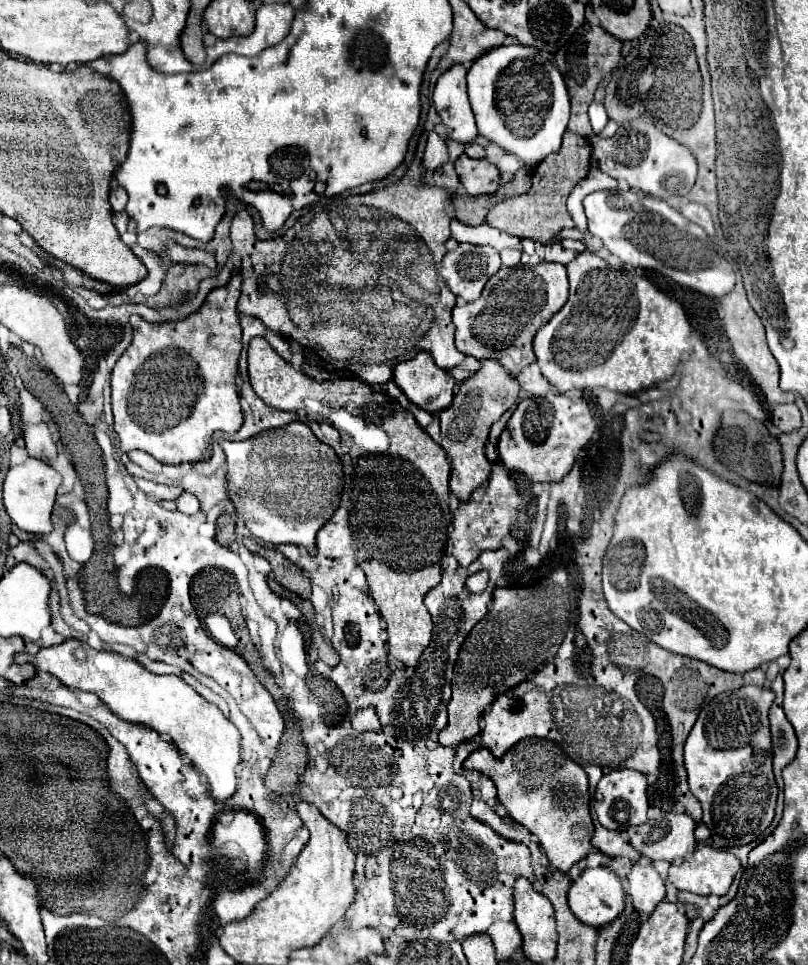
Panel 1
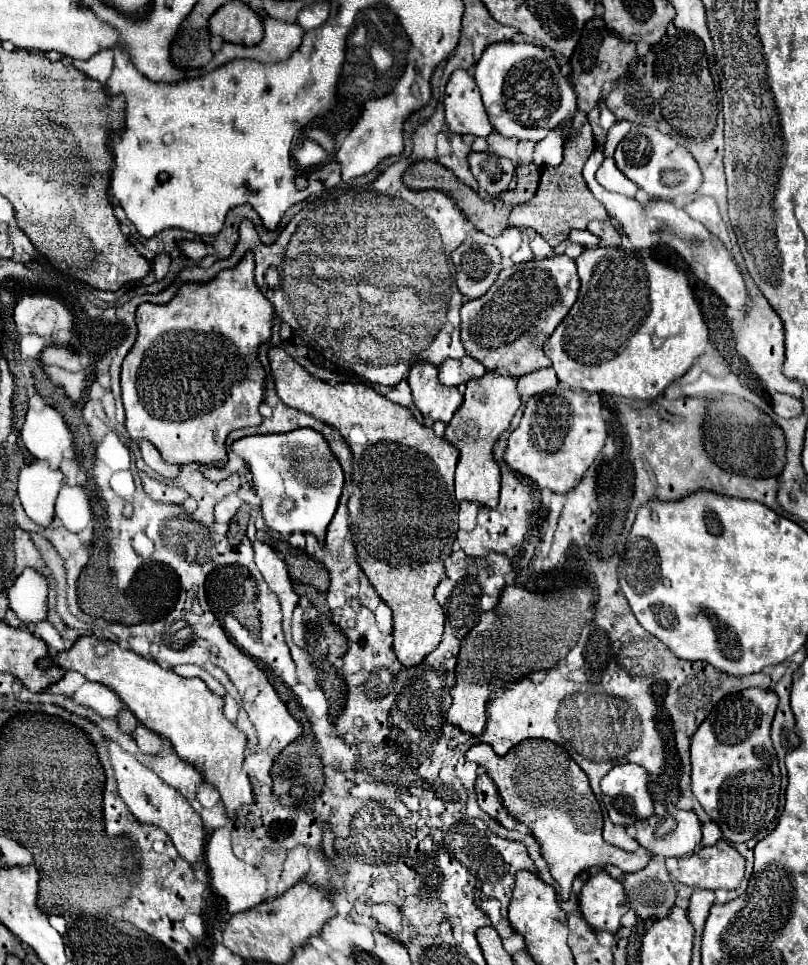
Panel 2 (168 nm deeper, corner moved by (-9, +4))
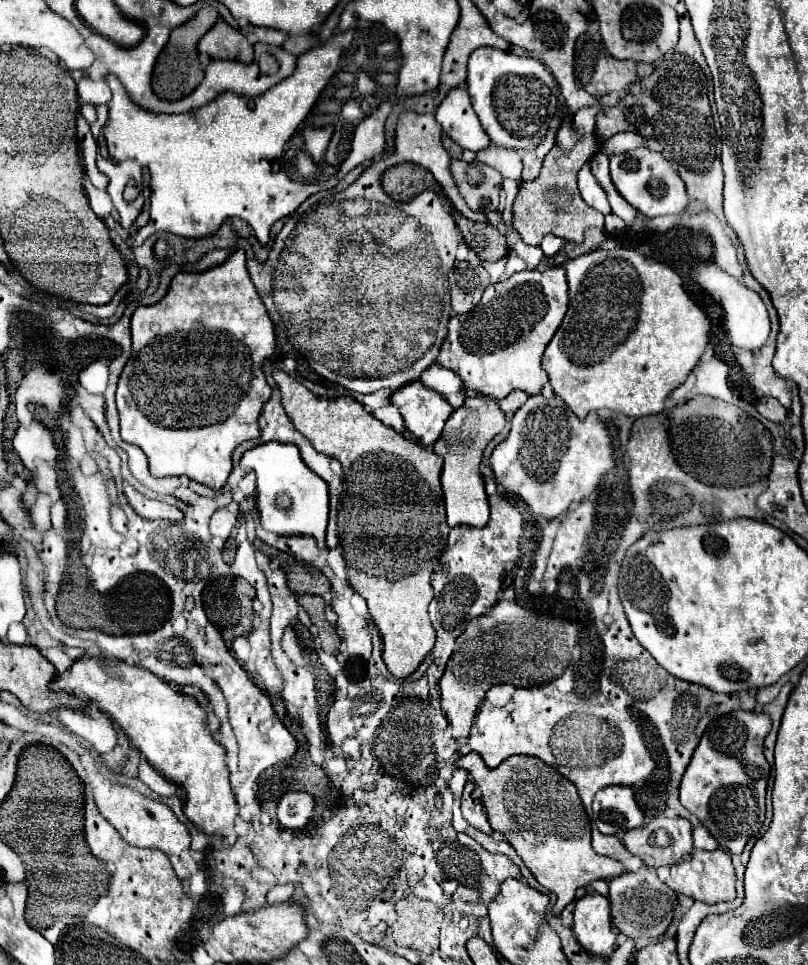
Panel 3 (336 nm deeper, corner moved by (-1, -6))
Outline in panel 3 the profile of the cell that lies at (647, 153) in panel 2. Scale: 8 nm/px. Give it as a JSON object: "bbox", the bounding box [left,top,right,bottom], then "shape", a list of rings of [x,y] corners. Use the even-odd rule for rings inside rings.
{"bbox":[609,148,687,218],"shape":[[[637,148],[629,152],[619,152],[609,156],[609,176],[615,190],[625,198],[637,212],[647,218],[679,214],[687,206],[687,192],[681,176],[671,168],[669,160],[665,160],[659,152],[651,152],[649,148]]]}

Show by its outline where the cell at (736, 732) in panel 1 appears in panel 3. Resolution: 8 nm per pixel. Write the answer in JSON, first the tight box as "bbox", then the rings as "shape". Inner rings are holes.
{"bbox":[681,710,771,854],"shape":[[[739,710],[713,720],[707,726],[681,780],[681,804],[693,816],[697,816],[701,824],[721,844],[721,848],[729,850],[731,854],[741,854],[747,840],[761,830],[765,820],[765,790],[771,768],[763,756],[763,740],[769,732],[771,732],[771,718],[765,714]]]}

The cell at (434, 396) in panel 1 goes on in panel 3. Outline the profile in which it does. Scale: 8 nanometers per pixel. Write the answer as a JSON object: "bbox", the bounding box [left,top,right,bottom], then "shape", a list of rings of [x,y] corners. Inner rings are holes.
{"bbox":[391,382,453,446],"shape":[[[411,382],[411,384],[395,390],[395,392],[391,394],[391,402],[393,402],[395,406],[399,406],[399,412],[401,412],[401,416],[403,416],[403,422],[405,422],[407,430],[409,430],[423,446],[433,444],[433,442],[441,436],[443,424],[445,424],[445,420],[449,418],[449,414],[453,412],[451,404],[449,404],[441,394],[437,394],[435,390],[425,388],[421,382]]]}

